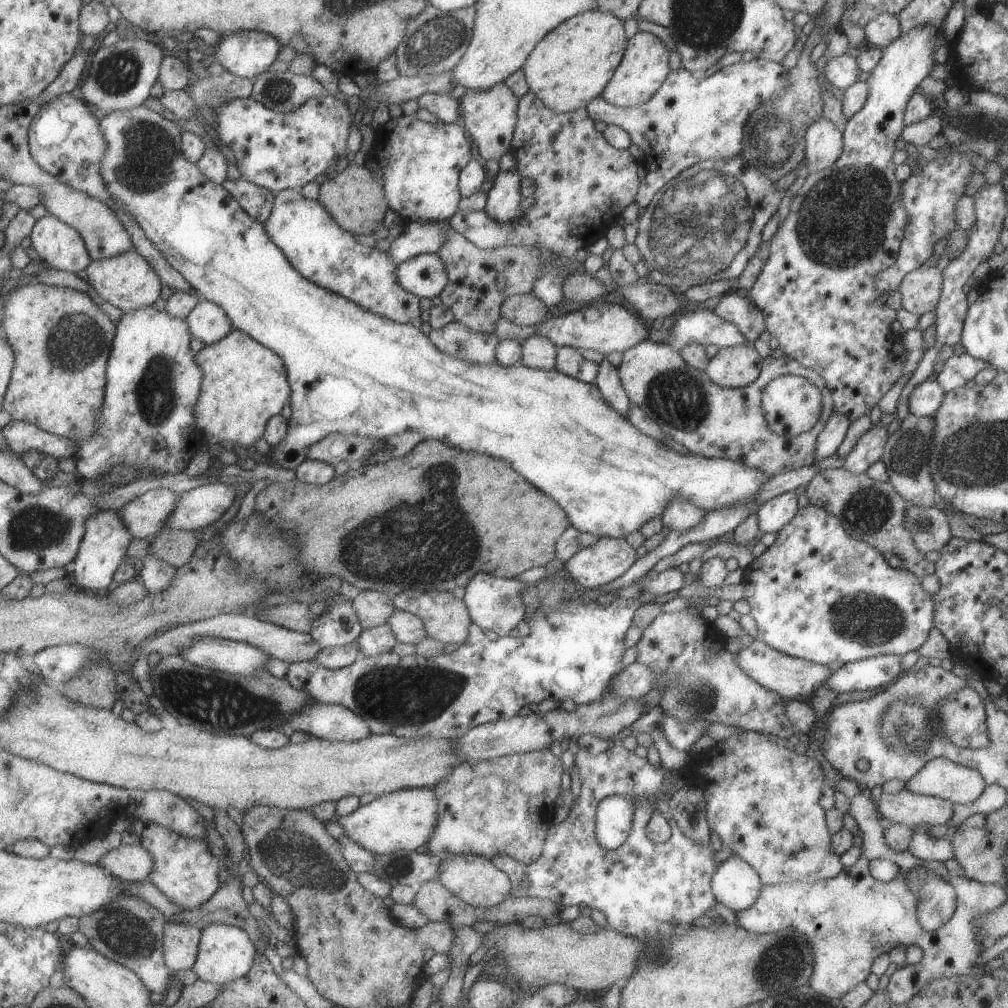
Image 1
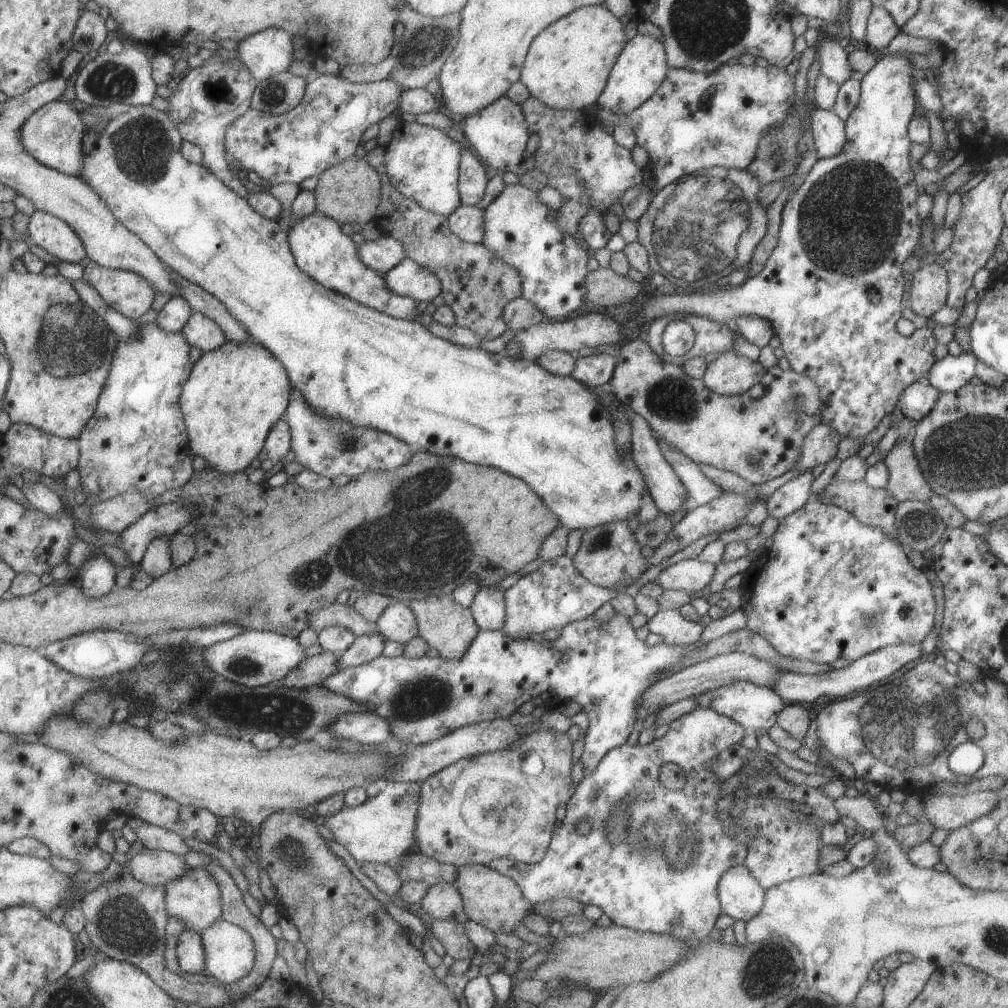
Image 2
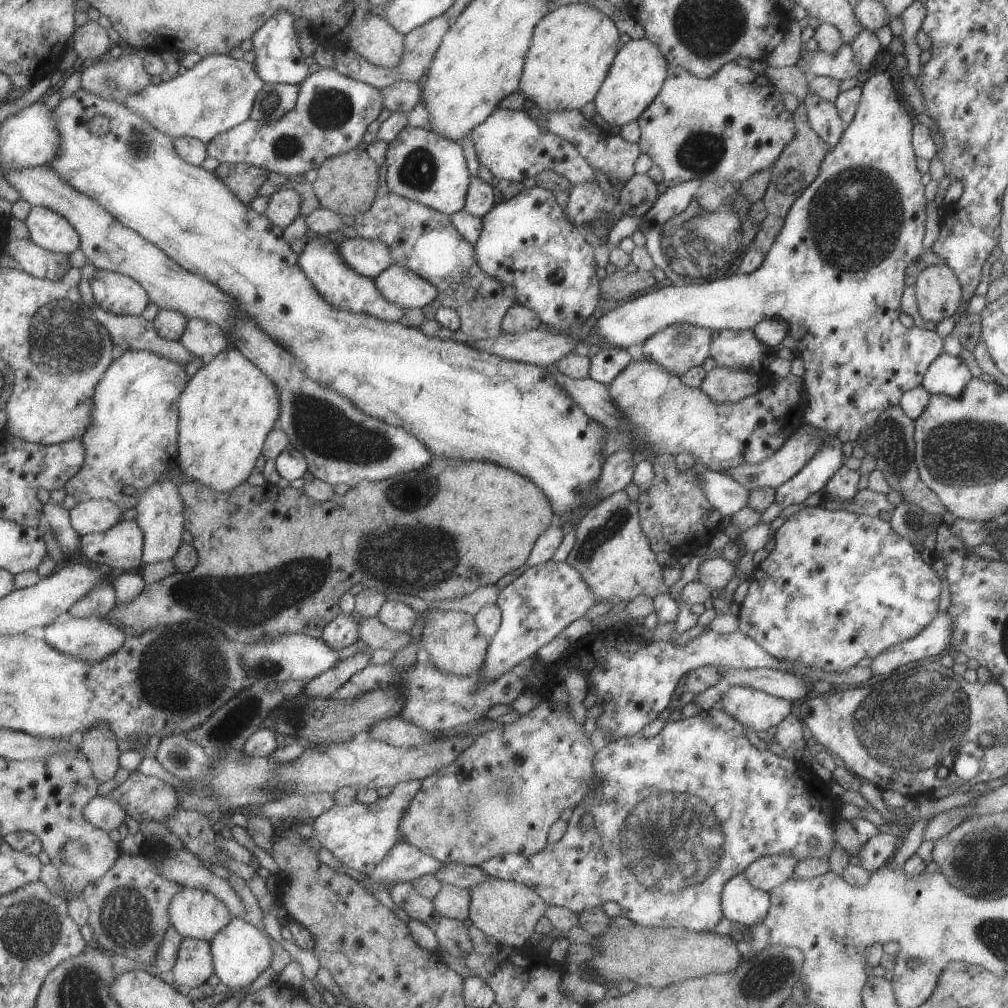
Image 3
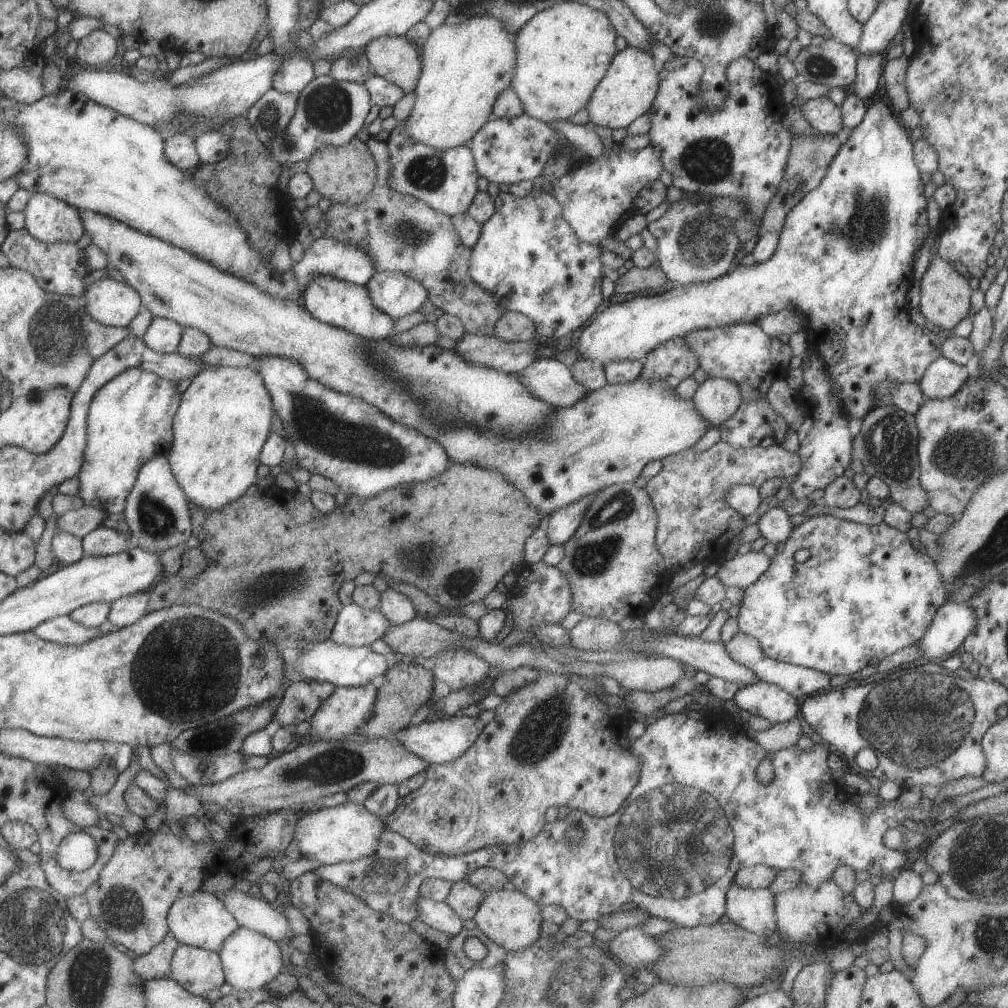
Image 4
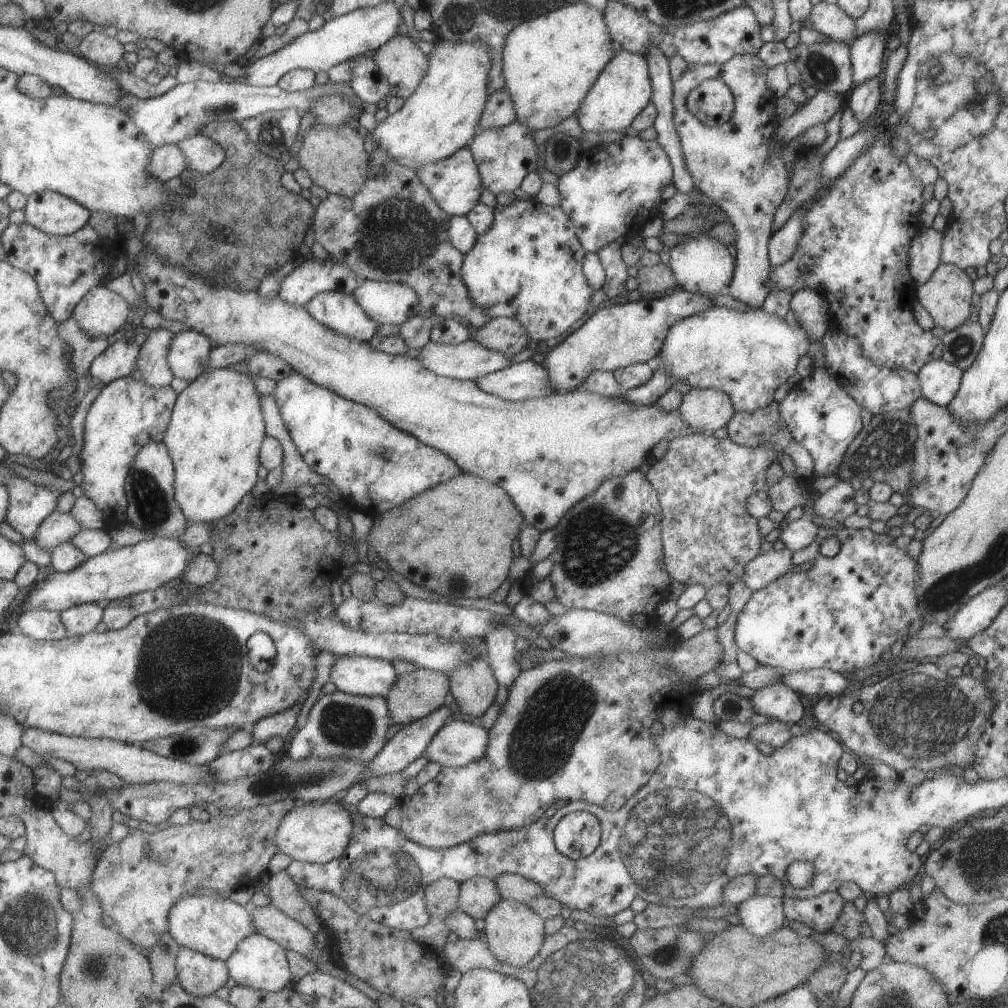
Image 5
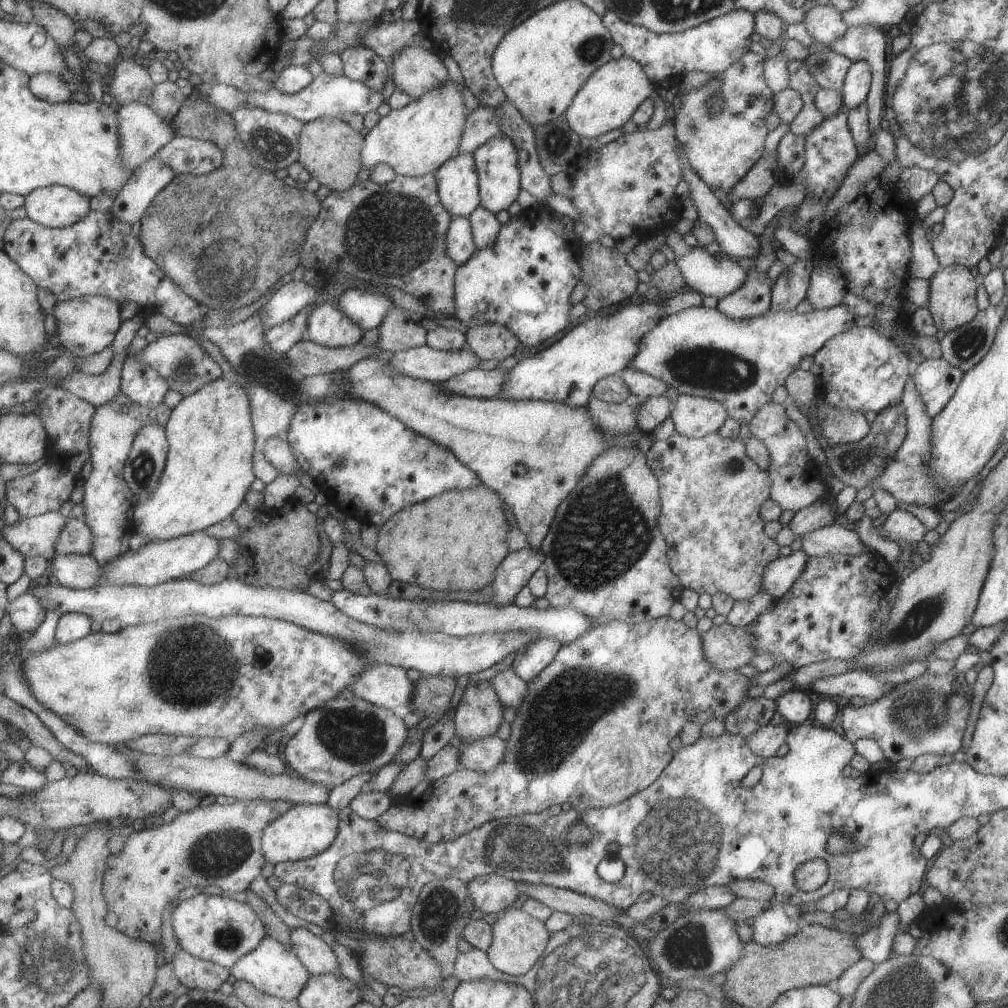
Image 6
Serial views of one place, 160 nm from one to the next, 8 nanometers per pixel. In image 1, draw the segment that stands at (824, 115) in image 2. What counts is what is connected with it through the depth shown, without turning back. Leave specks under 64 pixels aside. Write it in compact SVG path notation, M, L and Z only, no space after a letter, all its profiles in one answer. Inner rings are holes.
M823 116L807 127L804 141L803 176L831 166L842 151L842 133Z

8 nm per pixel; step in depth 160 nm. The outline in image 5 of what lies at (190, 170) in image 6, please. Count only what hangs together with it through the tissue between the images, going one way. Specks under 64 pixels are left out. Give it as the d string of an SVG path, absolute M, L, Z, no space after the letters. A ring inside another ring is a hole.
M195 135L183 139L178 145L190 160L190 169L203 174L213 172L226 159L225 146L209 135Z

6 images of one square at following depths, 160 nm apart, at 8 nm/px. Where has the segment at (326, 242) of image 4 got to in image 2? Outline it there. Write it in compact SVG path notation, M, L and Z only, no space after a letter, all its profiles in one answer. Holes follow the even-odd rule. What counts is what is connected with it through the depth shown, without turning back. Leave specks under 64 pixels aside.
M381 234L378 240L363 242L359 250L362 262L384 276L406 256L403 245L387 234Z

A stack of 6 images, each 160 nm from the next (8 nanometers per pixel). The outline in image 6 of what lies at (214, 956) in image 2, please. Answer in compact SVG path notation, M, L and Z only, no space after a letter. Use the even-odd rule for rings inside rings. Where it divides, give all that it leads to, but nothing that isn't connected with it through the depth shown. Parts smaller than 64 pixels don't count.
M267 935L255 950L238 960L230 969L235 978L249 981L272 997L297 999L312 974L304 964L301 964L297 954L291 951L292 949L285 948L284 944Z

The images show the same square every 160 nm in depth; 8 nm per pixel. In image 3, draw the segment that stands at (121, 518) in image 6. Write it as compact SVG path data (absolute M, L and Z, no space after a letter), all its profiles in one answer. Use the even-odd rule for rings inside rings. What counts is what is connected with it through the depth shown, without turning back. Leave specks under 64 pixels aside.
M135 349L118 352L98 384L92 425L82 438L87 458L81 472L66 484L67 494L75 495L81 502L109 499L125 510L136 507L147 489L163 481L170 471L179 466L180 398L190 379L185 365L162 354Z

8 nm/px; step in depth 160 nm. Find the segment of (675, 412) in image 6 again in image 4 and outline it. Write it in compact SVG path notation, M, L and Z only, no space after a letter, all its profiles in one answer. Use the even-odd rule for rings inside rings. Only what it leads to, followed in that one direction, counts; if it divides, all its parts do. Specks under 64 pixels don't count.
M708 377L697 385L691 400L698 413L707 419L711 426L718 426L739 408L742 394L731 379Z

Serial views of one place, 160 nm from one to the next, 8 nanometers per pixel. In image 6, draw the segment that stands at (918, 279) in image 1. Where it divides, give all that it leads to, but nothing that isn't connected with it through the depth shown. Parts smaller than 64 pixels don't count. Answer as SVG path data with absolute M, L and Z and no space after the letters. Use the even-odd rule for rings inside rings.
M947 265L938 270L928 281L927 308L932 314L937 329L946 333L968 323L975 316L978 311L975 303L975 288L978 285L968 268L963 265Z

